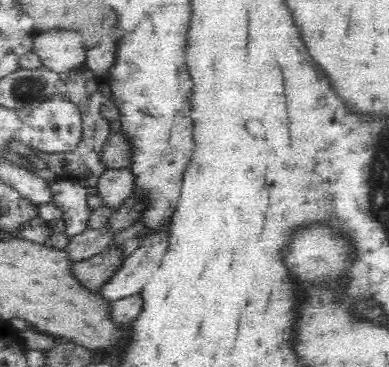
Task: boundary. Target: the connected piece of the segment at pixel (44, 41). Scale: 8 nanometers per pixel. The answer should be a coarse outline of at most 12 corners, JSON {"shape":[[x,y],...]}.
{"shape":[[52,29],[33,43],[42,65],[75,70],[86,47],[74,31]]}

